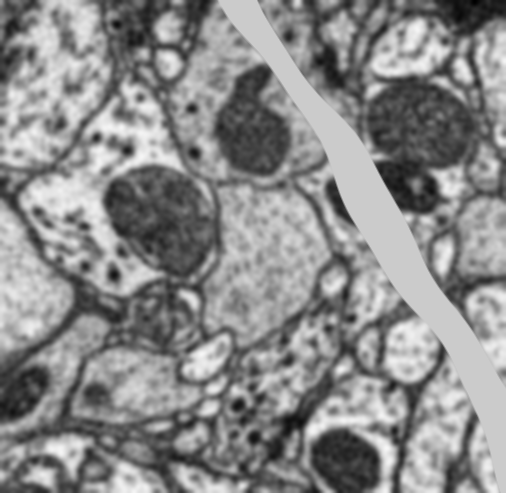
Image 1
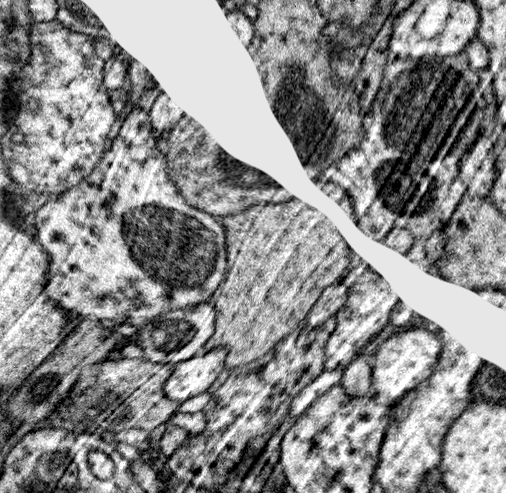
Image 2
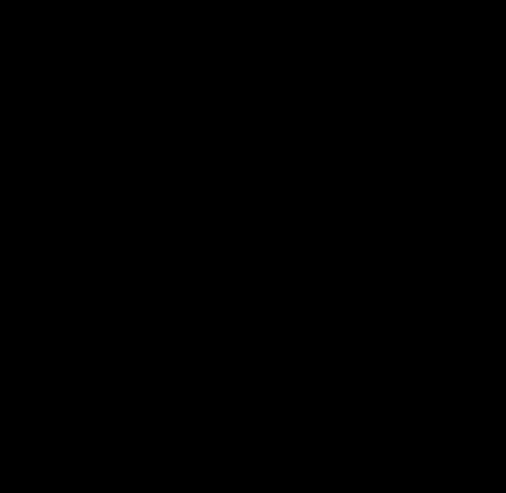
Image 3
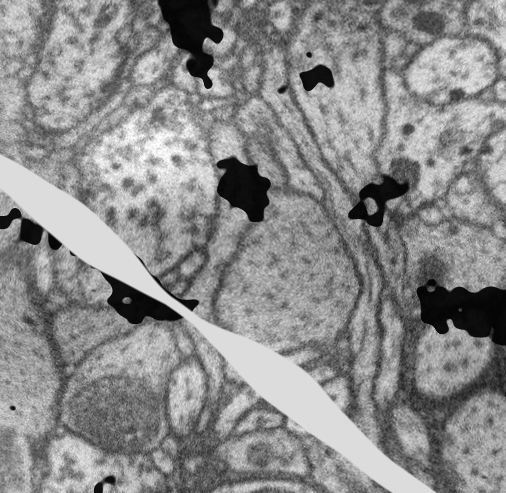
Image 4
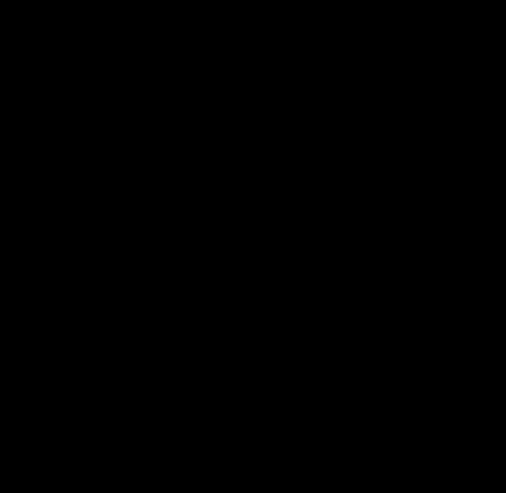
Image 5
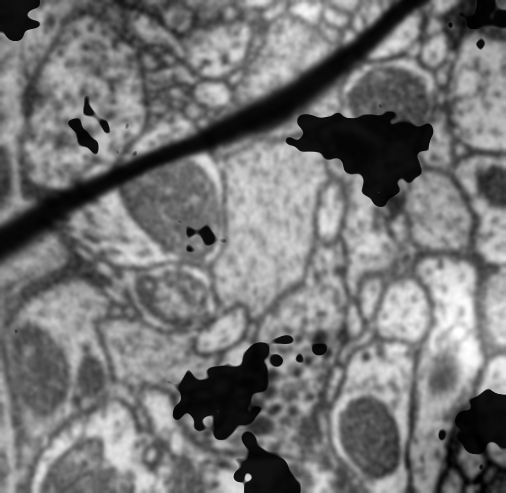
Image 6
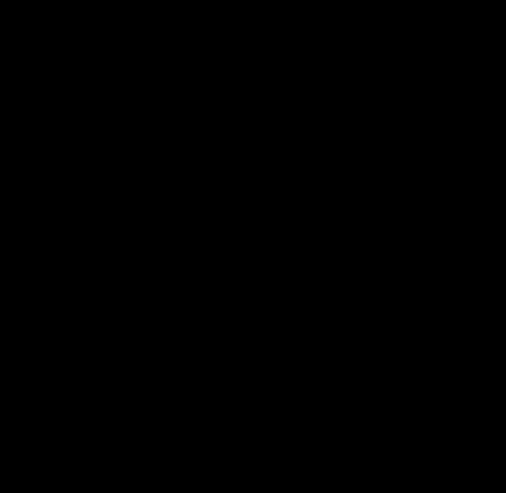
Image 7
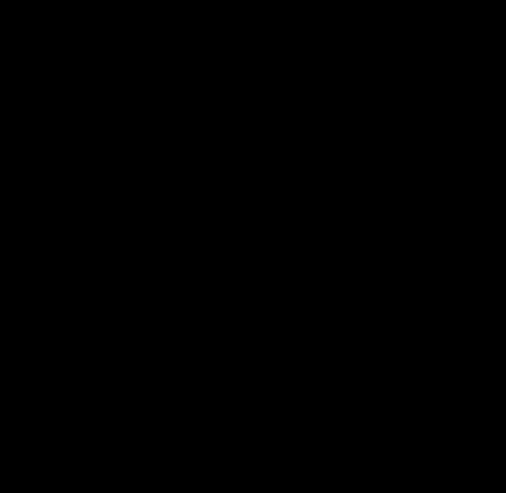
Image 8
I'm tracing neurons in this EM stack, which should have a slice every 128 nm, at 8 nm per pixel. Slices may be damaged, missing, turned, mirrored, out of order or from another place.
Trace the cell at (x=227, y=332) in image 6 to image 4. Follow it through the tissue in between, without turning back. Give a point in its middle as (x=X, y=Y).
(x=189, y=391)

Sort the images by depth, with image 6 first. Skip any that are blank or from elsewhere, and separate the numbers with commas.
6, 1, 2, 4

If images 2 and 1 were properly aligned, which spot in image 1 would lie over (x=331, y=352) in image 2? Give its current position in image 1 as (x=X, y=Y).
(x=341, y=347)

